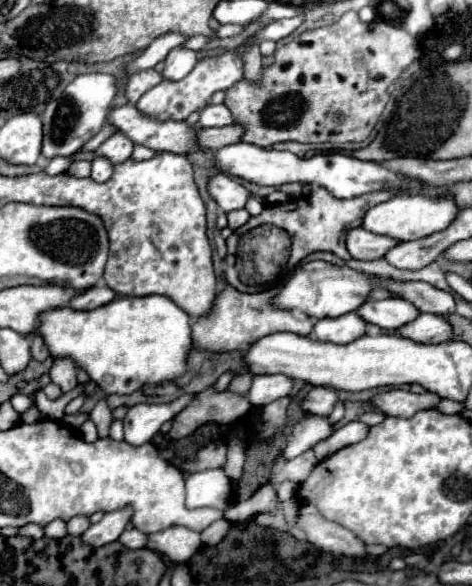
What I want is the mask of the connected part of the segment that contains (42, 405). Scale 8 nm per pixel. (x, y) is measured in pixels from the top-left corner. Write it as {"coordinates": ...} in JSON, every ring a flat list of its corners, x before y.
{"coordinates":[[78,385,72,393,66,393,66,395,62,395,62,397,58,397,58,399,48,399,48,397,42,393,42,389,38,389,38,393,36,393,36,407,38,407,38,411,42,413,44,419,60,421,60,419,64,417,64,409,66,409,66,405,70,403,70,399,74,399,74,397,78,397,78,395,82,395,82,385]]}

